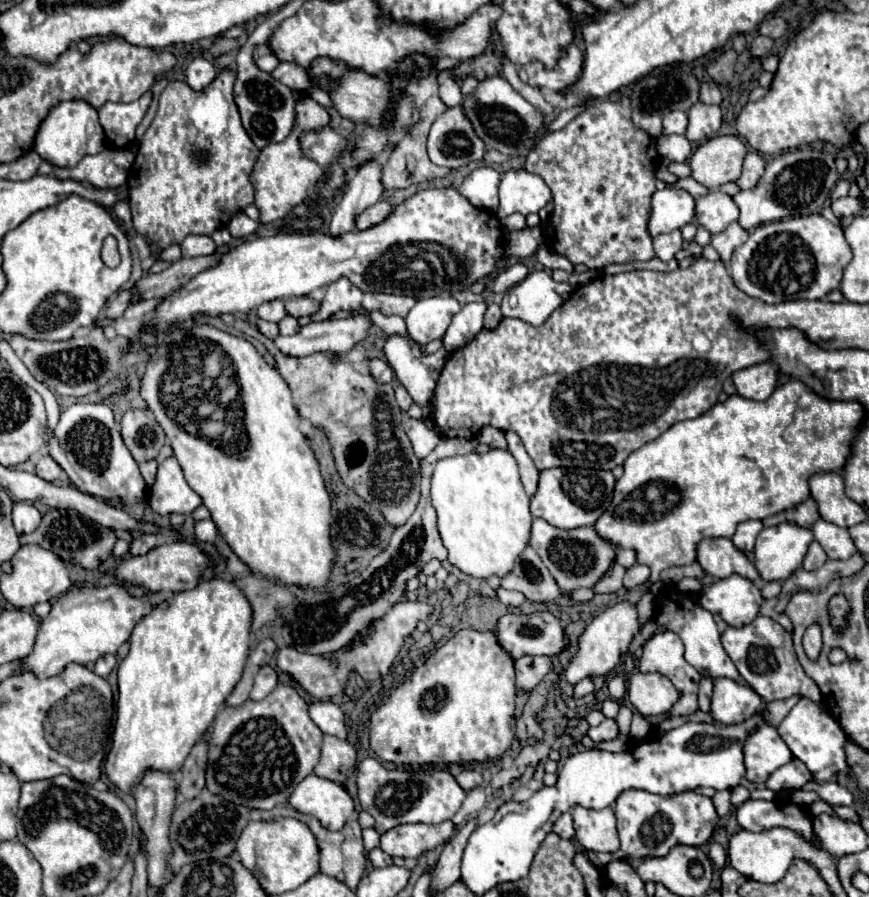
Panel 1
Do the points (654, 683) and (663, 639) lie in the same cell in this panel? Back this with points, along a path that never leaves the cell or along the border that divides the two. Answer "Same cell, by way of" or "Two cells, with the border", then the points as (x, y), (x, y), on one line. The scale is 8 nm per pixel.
Two cells, with the border (637, 669), (643, 673), (658, 673), (662, 674), (662, 676), (667, 676), (668, 680), (671, 680), (672, 684), (675, 685), (680, 695)

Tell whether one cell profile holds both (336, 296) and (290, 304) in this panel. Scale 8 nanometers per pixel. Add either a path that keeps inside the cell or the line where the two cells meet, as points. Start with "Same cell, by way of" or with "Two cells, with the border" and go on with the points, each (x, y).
Two cells, with the border (298, 319), (316, 315), (319, 312), (319, 309), (321, 308), (321, 298)

